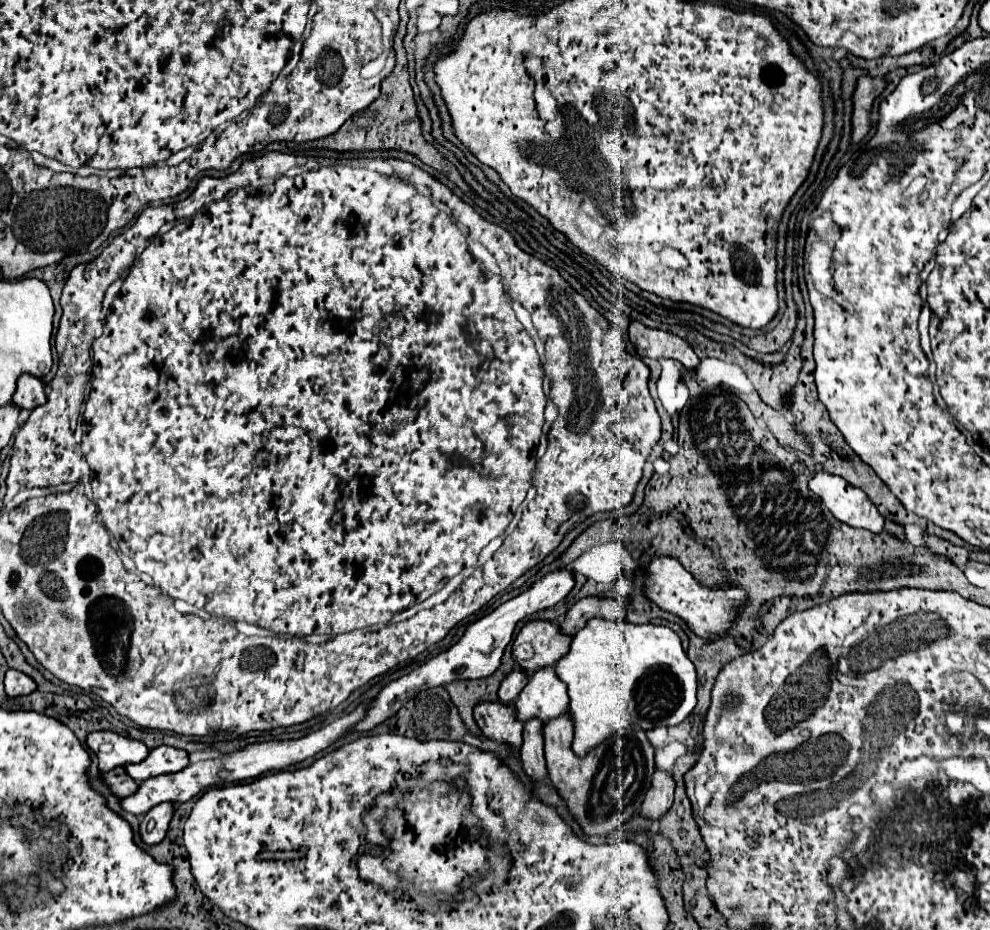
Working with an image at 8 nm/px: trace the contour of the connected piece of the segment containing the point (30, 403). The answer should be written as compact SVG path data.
M22 375L20 377L16 393L12 397L12 401L20 409L34 409L38 405L44 405L46 399L48 399L46 383L40 377L30 377L30 375Z

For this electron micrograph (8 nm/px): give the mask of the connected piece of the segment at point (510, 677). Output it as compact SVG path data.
M516 665L502 681L500 691L498 691L498 699L506 705L510 705L516 699L516 693L520 693L520 689L526 685L528 677L524 675L524 669L520 669L520 665Z

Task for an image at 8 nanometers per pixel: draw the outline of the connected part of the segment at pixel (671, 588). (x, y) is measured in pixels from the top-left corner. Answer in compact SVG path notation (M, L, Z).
M658 557L650 563L644 585L648 599L652 599L660 609L682 617L694 633L706 639L724 635L738 615L738 607L746 601L746 593L740 587L728 587L726 591L720 591L718 587L702 587L676 559L670 557Z

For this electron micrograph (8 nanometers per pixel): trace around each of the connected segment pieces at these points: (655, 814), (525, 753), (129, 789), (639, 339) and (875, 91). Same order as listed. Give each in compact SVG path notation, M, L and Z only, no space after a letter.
M656 769L652 775L652 787L648 789L646 799L642 803L642 815L650 819L660 819L672 805L674 789L676 789L676 783L672 773Z
M532 717L524 723L524 743L520 747L520 759L526 775L532 779L546 777L546 761L544 761L544 741L542 741L542 721Z
M124 767L112 769L110 773L104 775L104 779L106 779L106 783L110 785L112 793L118 795L118 797L130 797L132 793L136 793L138 783L136 783L132 777L128 777L128 773L126 773Z
M638 319L630 321L628 335L630 335L632 345L636 347L636 353L642 357L652 357L652 359L670 357L670 359L680 361L688 369L694 369L700 361L694 349L682 337L662 331L662 329L646 327Z
M862 75L856 83L856 89L852 93L852 137L850 143L860 143L864 139L864 135L870 129L870 107L872 101L884 91L886 81L882 77L868 77Z

